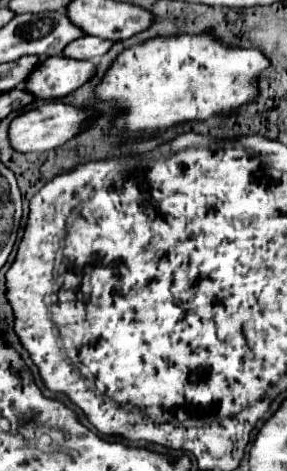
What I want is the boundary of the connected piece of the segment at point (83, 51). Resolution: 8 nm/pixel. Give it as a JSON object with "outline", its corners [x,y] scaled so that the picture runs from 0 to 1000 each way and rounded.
{"outline":[[[293,74],[279,83],[258,83],[251,91],[237,91],[223,100],[223,117],[244,125],[300,125],[300,130],[328,130],[341,121],[355,121],[376,104],[383,104],[390,87],[369,83],[334,83],[321,74]]]}

